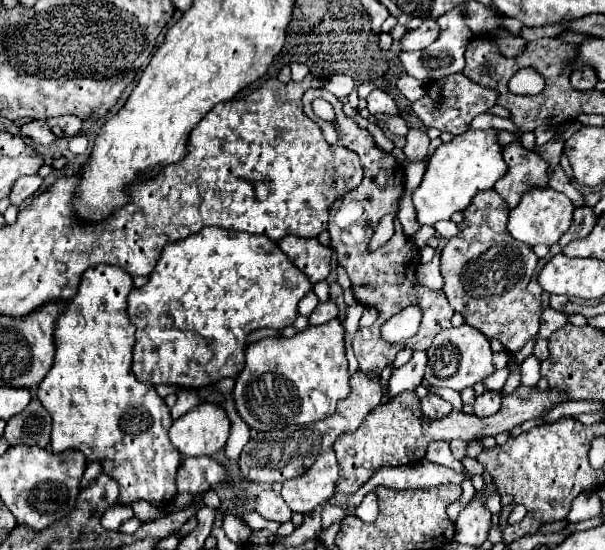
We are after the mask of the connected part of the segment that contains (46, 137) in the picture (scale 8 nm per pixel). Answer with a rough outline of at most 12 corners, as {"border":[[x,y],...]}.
{"border":[[45,120],[21,126],[23,136],[37,144],[51,144],[57,136]]}

